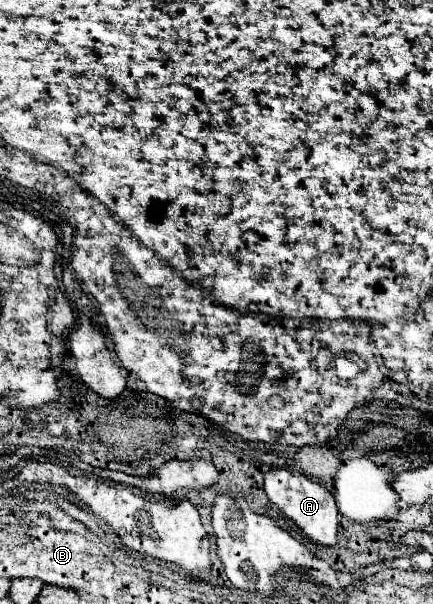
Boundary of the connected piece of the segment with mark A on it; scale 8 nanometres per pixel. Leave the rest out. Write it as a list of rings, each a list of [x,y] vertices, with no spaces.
[[[285,467],[285,469],[269,471],[265,475],[265,493],[297,527],[301,527],[307,533],[311,541],[325,547],[331,547],[337,543],[337,529],[339,529],[337,505],[333,495],[325,487],[309,481],[299,471]]]

